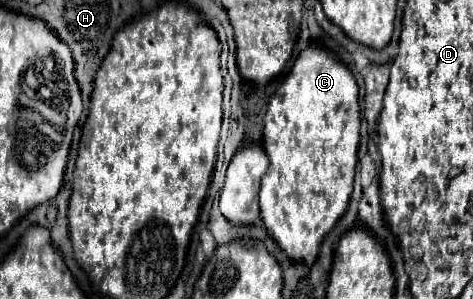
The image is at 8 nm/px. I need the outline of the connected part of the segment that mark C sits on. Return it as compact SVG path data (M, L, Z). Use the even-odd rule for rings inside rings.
M309 46L273 94L263 130L269 170L261 180L261 218L267 232L295 260L313 264L325 234L345 214L359 148L359 88L351 70L323 48Z

